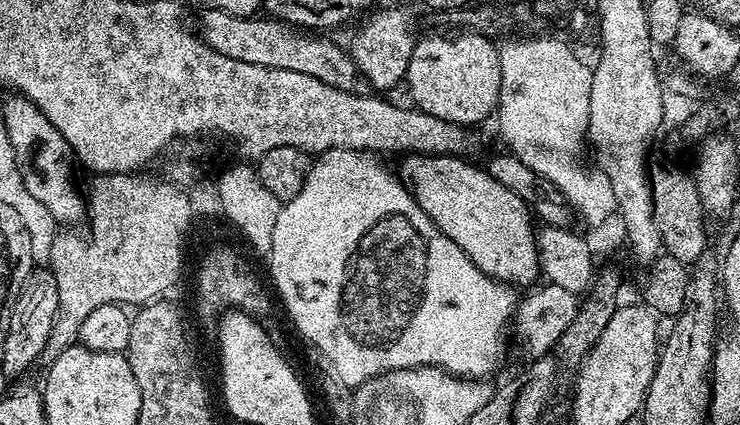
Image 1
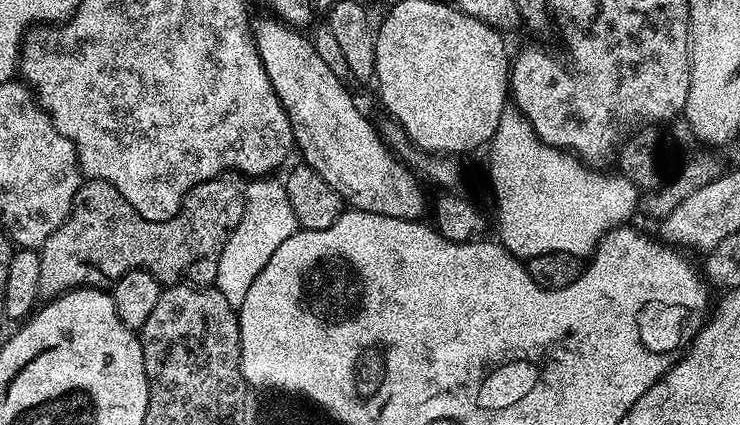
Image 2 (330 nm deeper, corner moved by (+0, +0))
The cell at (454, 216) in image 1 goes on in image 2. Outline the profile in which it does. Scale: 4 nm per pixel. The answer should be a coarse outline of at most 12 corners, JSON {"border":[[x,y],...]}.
{"border":[[255,21],[295,147],[349,209],[420,220],[415,172],[311,39]]}

